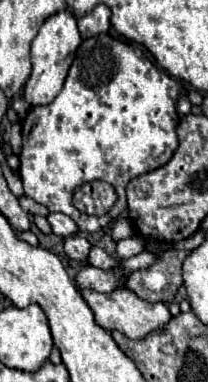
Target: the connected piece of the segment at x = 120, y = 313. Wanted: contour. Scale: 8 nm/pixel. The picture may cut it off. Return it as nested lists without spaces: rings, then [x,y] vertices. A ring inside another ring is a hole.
[[[127,288],[115,290],[113,294],[99,294],[99,292],[93,292],[93,290],[81,290],[81,296],[89,304],[89,308],[93,310],[95,322],[101,328],[105,328],[109,332],[117,330],[117,332],[121,332],[121,334],[125,334],[127,338],[133,338],[133,340],[147,338],[153,330],[163,330],[167,326],[167,322],[171,320],[171,312],[163,302],[155,302],[155,304],[145,302],[145,300],[137,298]]]

